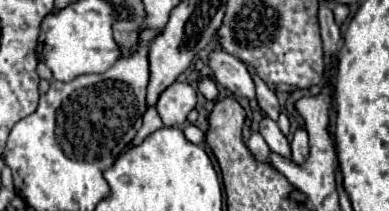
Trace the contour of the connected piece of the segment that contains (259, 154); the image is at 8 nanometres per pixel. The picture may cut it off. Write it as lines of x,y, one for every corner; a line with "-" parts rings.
253,133
251,135
251,139
247,141
247,147
249,147
249,151
251,151
251,155
257,159
257,161
261,161
261,163
269,163
269,145
265,143
265,139
259,135
259,133

